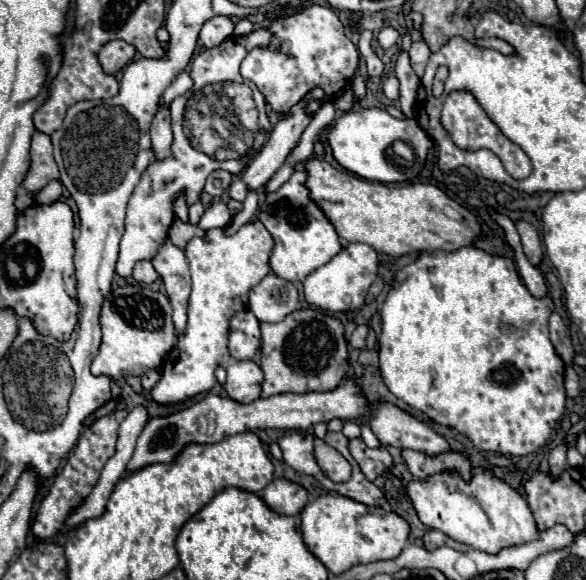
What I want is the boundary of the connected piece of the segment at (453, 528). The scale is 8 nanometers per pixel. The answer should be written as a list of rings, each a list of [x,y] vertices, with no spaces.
[[[474,469],[470,483],[464,483],[456,473],[440,473],[428,481],[412,481],[408,495],[424,525],[484,553],[500,553],[500,549],[534,541],[540,535],[526,499],[484,469]]]

